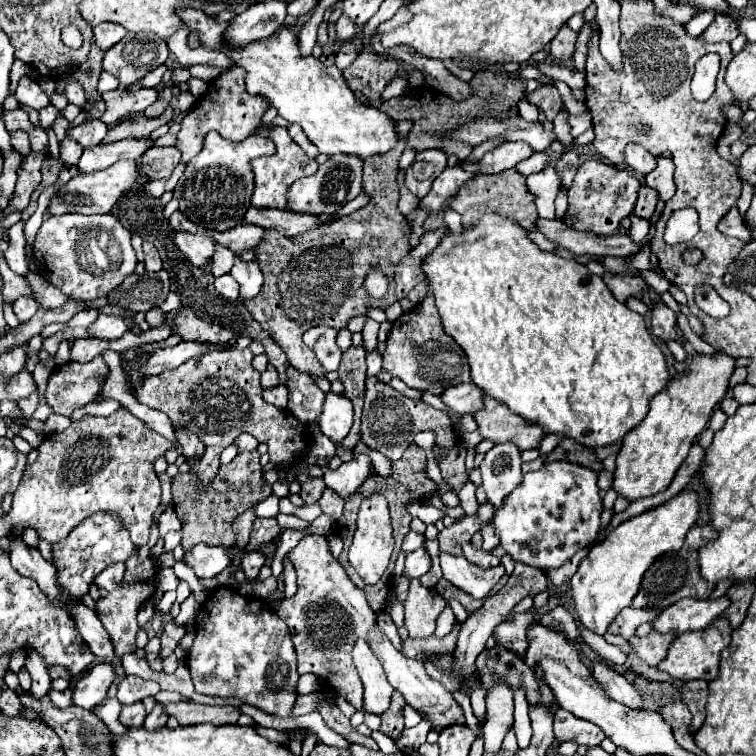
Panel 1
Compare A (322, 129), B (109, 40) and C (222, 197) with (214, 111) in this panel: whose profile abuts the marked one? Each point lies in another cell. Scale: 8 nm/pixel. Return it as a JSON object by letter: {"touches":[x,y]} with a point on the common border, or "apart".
{"A":{"touches":[247,88]},"B":"apart","C":{"touches":[221,137]}}

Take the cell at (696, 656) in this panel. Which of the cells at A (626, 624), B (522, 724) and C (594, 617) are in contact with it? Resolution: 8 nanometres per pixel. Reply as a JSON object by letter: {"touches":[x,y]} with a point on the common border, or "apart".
{"A":"apart","B":"apart","C":"apart"}

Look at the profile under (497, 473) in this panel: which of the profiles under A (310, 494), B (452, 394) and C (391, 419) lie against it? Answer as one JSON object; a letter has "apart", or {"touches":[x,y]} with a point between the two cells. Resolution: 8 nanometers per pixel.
{"A":"apart","B":"apart","C":"apart"}

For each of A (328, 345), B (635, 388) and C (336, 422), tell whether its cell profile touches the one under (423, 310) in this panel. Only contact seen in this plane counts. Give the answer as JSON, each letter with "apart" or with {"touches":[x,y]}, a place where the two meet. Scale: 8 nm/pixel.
{"A":"apart","B":{"touches":[451,335]},"C":"apart"}

